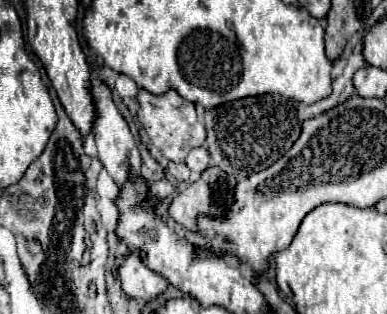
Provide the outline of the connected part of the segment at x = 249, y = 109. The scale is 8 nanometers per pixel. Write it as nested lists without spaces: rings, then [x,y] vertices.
[[[363,38],[353,46],[353,52],[347,58],[343,74],[333,82],[333,92],[325,100],[319,100],[311,106],[303,106],[301,102],[287,100],[277,94],[263,94],[263,96],[249,96],[241,100],[233,100],[227,104],[221,104],[217,108],[205,110],[205,128],[207,128],[207,150],[211,160],[225,170],[227,174],[235,176],[237,180],[261,172],[263,168],[271,166],[275,160],[279,160],[299,138],[303,120],[315,118],[339,104],[343,104],[347,98],[355,96],[353,86],[353,74],[367,66],[363,60]]]

